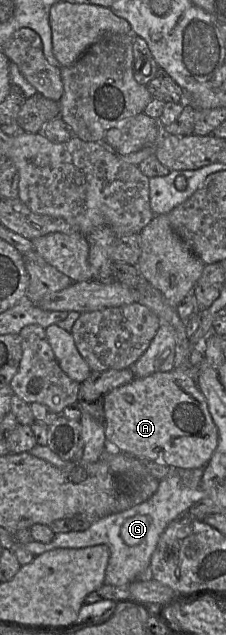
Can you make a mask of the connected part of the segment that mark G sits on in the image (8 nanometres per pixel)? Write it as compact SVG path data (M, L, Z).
M204 468L170 469L167 477L160 480L158 490L149 500L125 511L95 520L85 531L57 533L49 543L33 540L19 545L35 556L57 548L78 549L107 545L110 549L110 558L104 582L116 588L126 588L139 580L140 575L149 568L151 557L166 527L182 515L187 515L188 510L204 498L204 491L201 488L203 472Z

